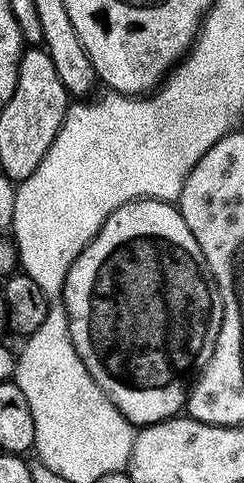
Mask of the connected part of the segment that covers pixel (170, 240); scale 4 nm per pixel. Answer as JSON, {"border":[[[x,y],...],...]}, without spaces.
{"border":[[[147,198],[123,204],[106,218],[96,237],[70,266],[62,303],[68,312],[72,341],[86,370],[133,426],[167,420],[187,405],[188,375],[210,362],[224,313],[218,286],[179,207]]]}

